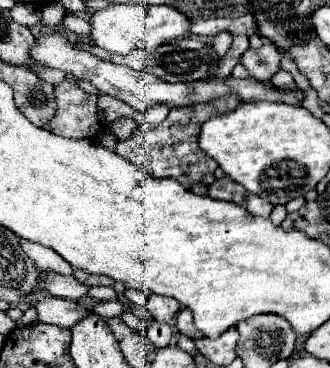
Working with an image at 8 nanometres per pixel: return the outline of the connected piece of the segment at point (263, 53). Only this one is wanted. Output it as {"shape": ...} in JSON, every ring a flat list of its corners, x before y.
{"shape":[[265,41,259,49,247,49,247,53,243,53,241,57,241,65,253,79,259,81,269,81,281,69,279,61,281,53,279,49,275,49,275,45,271,45,271,41]]}

